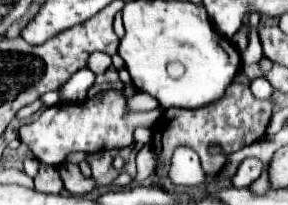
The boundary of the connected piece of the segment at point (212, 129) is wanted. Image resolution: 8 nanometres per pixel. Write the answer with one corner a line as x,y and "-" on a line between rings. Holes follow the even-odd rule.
230,84
220,102
196,110
182,110
182,108
164,110
164,114
158,118
158,122
152,128
152,146
158,160
154,168
154,176
168,178
170,158
178,146
192,148
200,156
204,172
208,176
216,176
224,168
226,156
230,152
236,152
264,136
270,116
272,116
272,102
270,100
258,102
256,98
250,98
248,86
240,86
240,84
-
210,146
220,146
222,154
212,154

